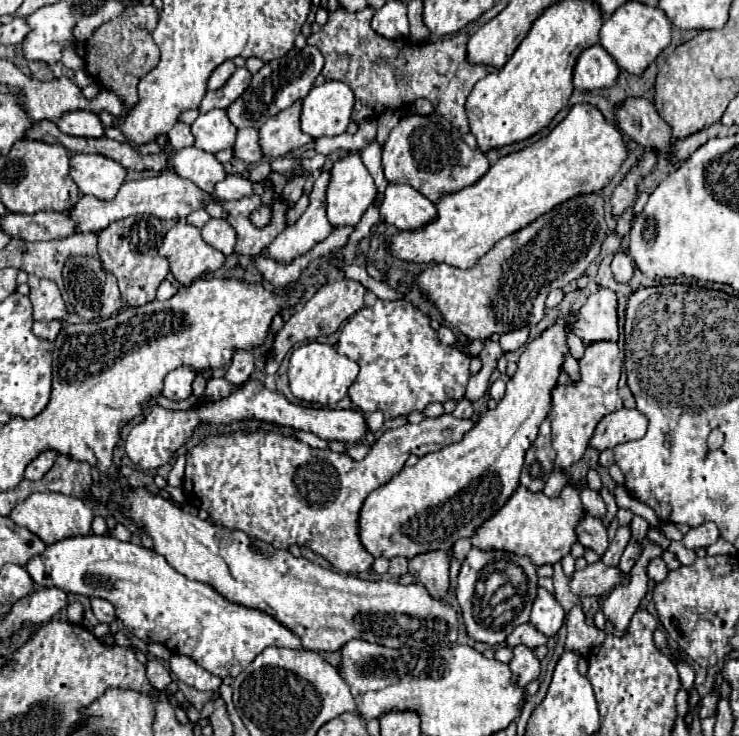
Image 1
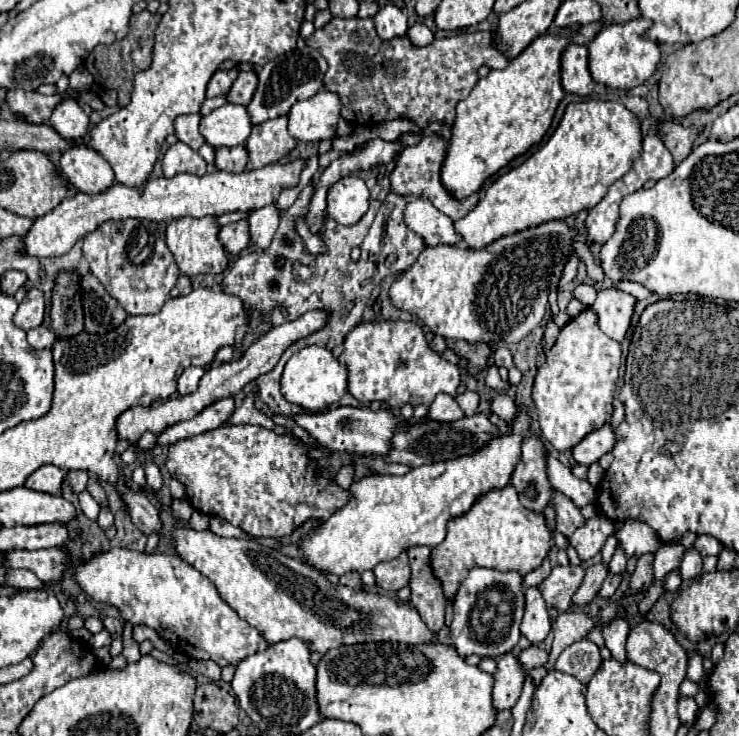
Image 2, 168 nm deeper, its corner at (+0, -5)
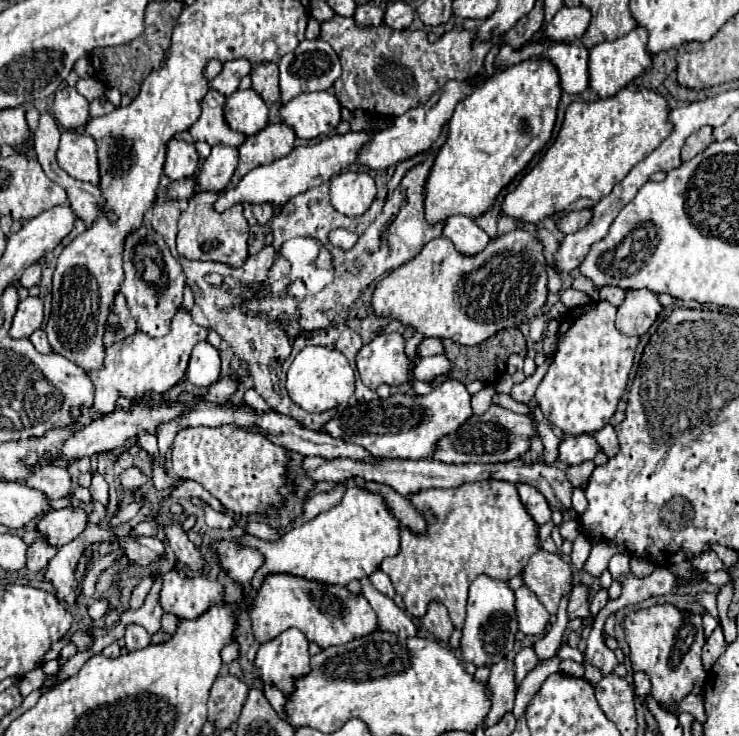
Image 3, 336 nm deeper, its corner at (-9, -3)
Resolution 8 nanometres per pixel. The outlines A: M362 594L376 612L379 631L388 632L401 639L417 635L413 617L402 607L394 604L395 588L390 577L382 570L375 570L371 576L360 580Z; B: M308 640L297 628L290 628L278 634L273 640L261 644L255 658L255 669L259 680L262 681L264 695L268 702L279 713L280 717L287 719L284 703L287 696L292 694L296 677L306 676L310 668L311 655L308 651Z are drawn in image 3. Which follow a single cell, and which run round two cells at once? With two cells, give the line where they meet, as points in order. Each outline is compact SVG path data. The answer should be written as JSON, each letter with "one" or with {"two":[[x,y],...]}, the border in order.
{"A":{"two":[[369,577],[369,581],[381,593],[391,598]]},"B":{"two":[[263,683],[273,683],[285,697]]}}

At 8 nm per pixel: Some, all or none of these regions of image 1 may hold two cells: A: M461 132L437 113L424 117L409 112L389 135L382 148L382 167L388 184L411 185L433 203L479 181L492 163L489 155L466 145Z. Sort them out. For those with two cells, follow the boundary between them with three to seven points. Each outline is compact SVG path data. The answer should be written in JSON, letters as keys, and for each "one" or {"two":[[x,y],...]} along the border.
{"A":"one"}

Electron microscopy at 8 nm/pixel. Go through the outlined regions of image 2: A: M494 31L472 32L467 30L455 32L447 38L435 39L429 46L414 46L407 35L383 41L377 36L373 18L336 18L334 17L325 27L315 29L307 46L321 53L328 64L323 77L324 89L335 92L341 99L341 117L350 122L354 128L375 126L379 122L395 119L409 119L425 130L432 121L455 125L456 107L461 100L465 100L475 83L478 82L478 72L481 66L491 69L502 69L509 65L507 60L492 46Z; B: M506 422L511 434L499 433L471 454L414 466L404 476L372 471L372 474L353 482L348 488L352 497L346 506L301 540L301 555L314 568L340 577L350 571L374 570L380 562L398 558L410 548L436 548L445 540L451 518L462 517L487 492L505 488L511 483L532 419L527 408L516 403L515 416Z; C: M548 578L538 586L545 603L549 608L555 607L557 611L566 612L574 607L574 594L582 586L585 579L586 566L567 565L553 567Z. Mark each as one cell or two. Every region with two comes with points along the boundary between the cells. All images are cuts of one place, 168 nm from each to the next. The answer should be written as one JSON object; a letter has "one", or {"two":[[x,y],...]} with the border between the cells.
{"A":"one","B":"one","C":"one"}

